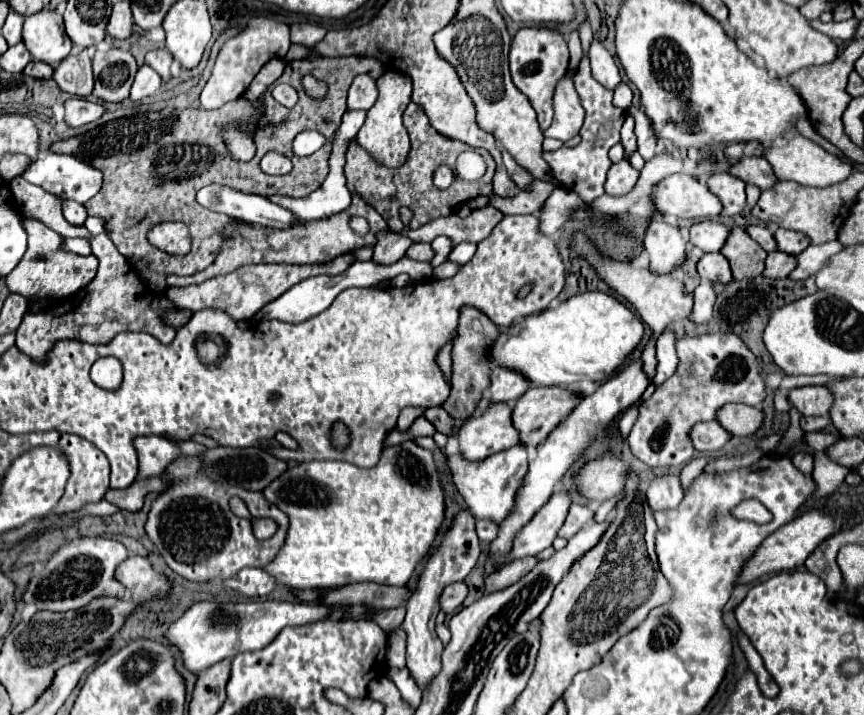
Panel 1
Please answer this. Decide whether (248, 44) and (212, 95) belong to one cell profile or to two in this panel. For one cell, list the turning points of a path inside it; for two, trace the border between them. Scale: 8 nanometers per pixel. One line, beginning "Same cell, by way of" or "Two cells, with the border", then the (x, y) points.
Same cell, by way of (244, 62)

